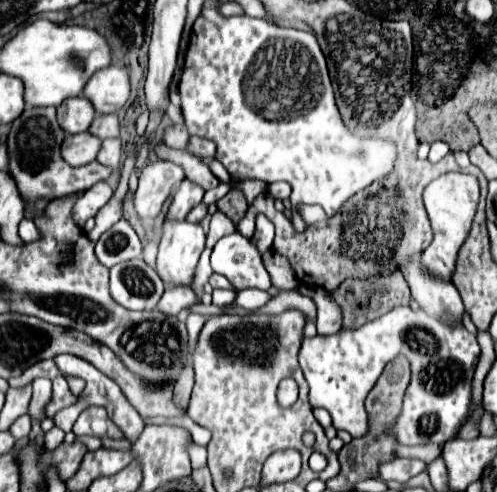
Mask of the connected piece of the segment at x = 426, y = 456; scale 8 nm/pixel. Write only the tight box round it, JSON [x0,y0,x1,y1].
[396,444,442,464]

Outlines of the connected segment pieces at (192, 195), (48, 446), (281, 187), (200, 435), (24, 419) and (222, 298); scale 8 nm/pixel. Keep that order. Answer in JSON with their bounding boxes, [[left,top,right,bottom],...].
[[170,180,204,218],[44,426,65,450],[268,182,290,200],[180,418,212,446],[10,414,30,438],[212,290,236,306]]

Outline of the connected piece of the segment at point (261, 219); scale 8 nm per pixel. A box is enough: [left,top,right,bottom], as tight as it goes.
[254,216,274,254]

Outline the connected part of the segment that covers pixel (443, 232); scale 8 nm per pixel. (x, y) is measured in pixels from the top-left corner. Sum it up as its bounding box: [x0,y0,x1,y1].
[422,172,480,278]

